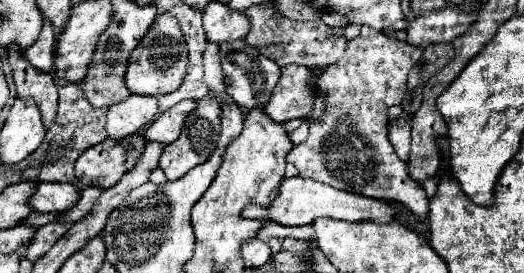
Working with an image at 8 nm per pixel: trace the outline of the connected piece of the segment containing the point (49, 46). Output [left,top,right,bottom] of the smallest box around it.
[23,22,55,72]

